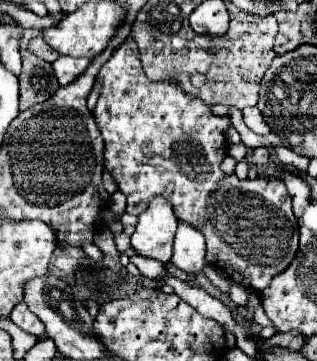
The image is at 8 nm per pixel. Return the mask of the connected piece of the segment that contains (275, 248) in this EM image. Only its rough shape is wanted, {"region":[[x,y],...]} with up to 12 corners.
{"region":[[131,38],[101,68],[107,172],[203,232],[257,292],[299,226],[277,176],[219,164],[231,120],[149,80]]}

